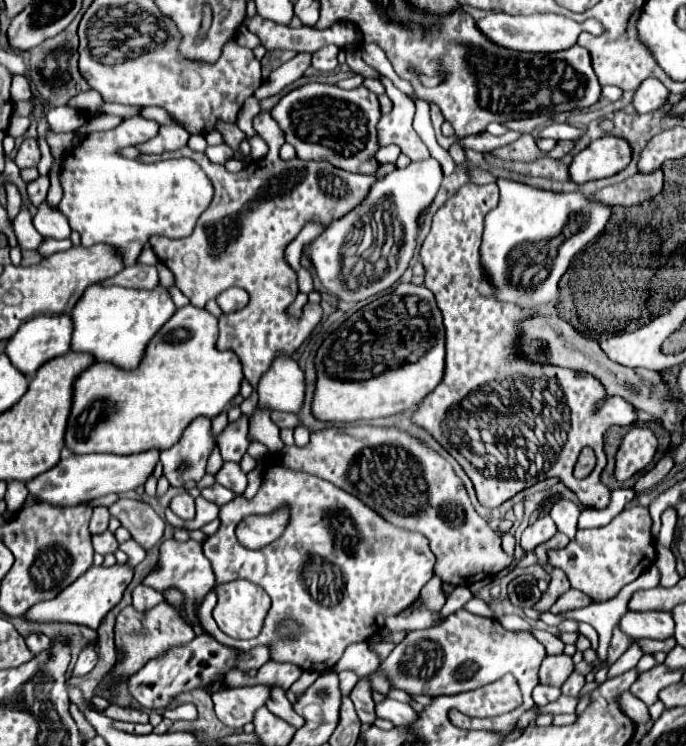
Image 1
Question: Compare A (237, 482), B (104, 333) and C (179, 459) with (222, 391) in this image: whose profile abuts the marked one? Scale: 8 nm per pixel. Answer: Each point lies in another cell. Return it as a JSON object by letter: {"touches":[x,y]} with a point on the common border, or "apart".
{"A":"apart","B":{"touches":[143,351]},"C":{"touches":[184,430]}}

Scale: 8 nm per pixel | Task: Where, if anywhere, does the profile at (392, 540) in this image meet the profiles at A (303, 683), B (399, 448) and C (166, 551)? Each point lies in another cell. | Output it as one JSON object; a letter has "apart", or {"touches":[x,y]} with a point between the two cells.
{"A":{"touches":[312,670]},"B":{"touches":[363,504]},"C":{"touches":[209,562]}}

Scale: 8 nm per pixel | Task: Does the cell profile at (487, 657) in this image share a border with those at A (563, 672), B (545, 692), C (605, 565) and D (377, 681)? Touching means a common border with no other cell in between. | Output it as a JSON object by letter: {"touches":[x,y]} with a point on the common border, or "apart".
{"A":{"touches":[539,669]},"B":{"touches":[532,692]},"C":"apart","D":{"touches":[384,677]}}

